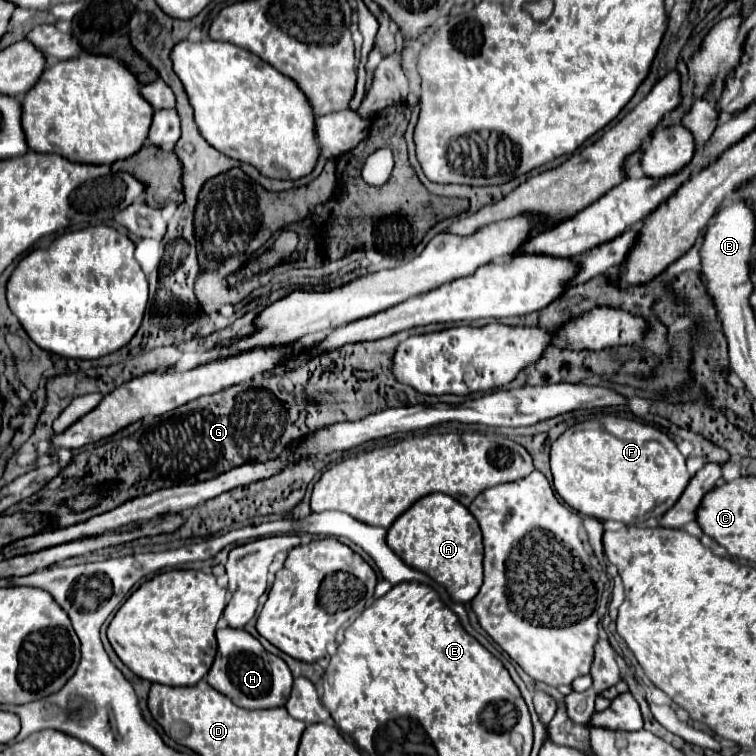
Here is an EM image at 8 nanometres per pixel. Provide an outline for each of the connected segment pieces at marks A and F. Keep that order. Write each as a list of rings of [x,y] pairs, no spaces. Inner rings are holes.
[[[430,493],[418,499],[402,517],[394,521],[386,537],[390,549],[408,565],[428,573],[444,585],[454,601],[470,601],[482,585],[484,545],[478,521],[458,499],[442,493]]]
[[[598,415],[568,427],[552,443],[550,467],[554,475],[556,493],[574,511],[588,517],[596,517],[600,521],[614,519],[624,525],[640,523],[650,517],[662,517],[668,509],[674,507],[674,503],[690,481],[690,475],[686,471],[686,459],[666,433],[642,419],[621,415]]]

